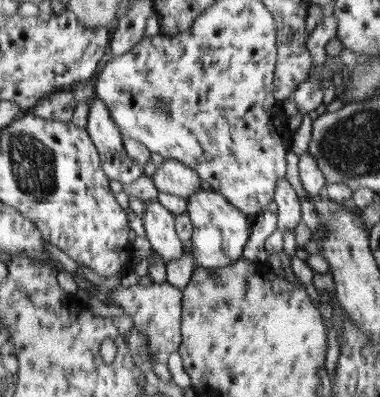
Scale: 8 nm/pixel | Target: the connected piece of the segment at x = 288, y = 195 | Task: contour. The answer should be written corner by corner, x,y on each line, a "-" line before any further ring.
286,177
277,183
275,191
277,203
278,228
281,231
295,229
302,218
300,199
295,188
289,184

